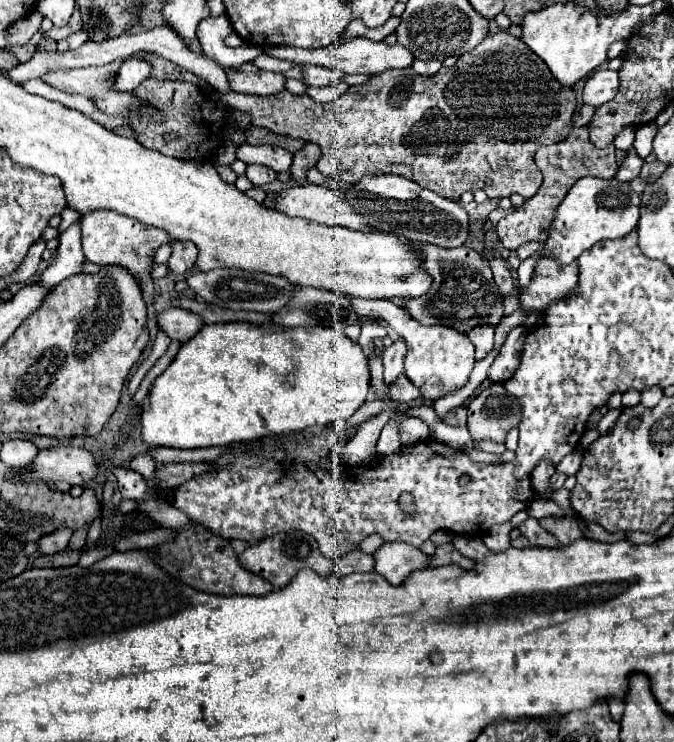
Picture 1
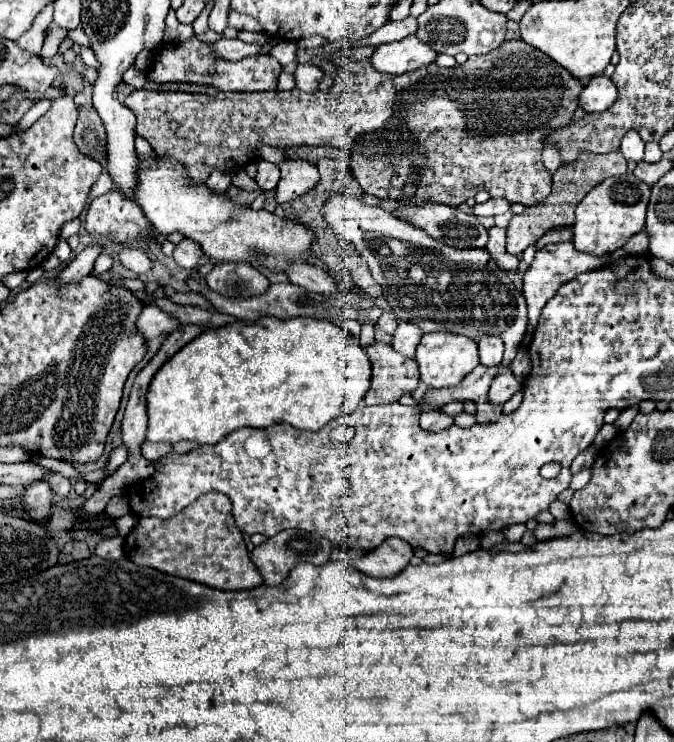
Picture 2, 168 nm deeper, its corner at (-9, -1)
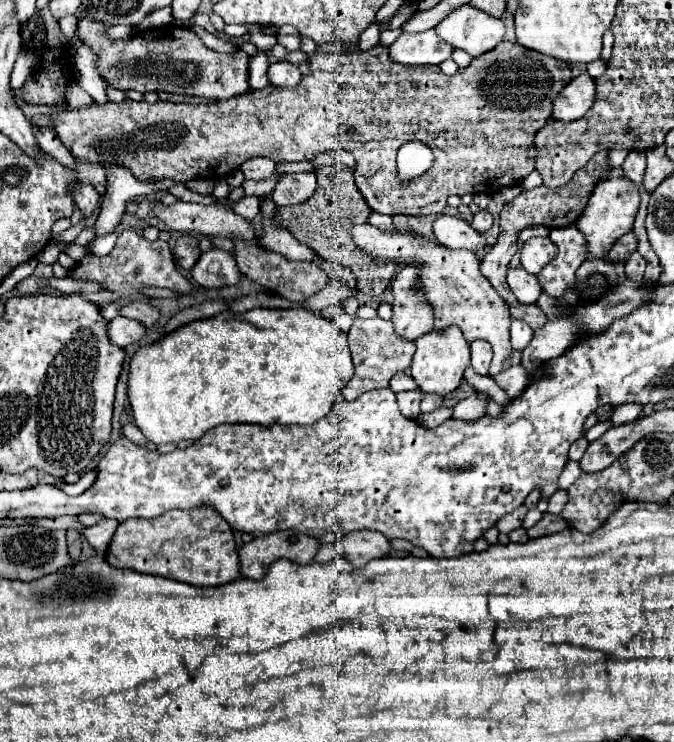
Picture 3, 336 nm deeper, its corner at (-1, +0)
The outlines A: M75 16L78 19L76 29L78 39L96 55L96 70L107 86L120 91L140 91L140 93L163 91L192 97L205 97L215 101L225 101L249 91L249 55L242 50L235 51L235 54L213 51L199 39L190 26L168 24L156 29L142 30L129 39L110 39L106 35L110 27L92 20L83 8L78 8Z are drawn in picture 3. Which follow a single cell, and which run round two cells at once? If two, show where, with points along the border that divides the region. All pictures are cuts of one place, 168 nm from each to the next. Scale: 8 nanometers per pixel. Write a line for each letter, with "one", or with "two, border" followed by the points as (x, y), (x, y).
A: one

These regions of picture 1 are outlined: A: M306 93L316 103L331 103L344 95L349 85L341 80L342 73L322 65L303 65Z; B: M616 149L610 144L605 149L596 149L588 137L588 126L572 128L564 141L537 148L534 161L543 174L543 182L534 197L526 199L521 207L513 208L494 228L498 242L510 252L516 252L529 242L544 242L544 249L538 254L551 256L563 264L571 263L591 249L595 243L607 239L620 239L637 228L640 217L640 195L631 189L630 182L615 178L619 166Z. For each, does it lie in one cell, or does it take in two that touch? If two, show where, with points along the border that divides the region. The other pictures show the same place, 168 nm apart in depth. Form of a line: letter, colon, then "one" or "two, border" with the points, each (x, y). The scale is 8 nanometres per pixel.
A: two, border (340, 80), (335, 84), (327, 86), (306, 88)
B: two, border (614, 178), (594, 175), (579, 178), (556, 208), (544, 241)

